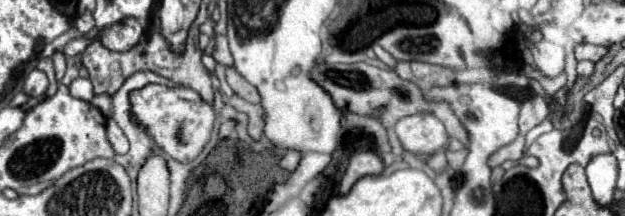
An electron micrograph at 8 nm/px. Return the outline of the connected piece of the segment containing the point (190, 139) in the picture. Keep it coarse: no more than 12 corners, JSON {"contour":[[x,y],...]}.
{"contour":[[149,84],[133,116],[167,156],[191,162],[215,112],[191,88]]}

